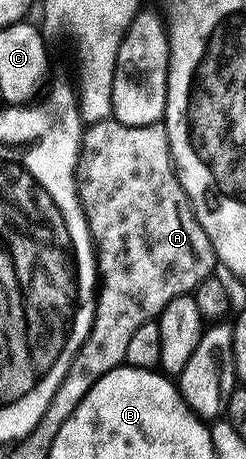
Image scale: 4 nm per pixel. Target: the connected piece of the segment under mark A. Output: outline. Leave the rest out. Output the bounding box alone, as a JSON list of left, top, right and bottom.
[38,118,216,427]

